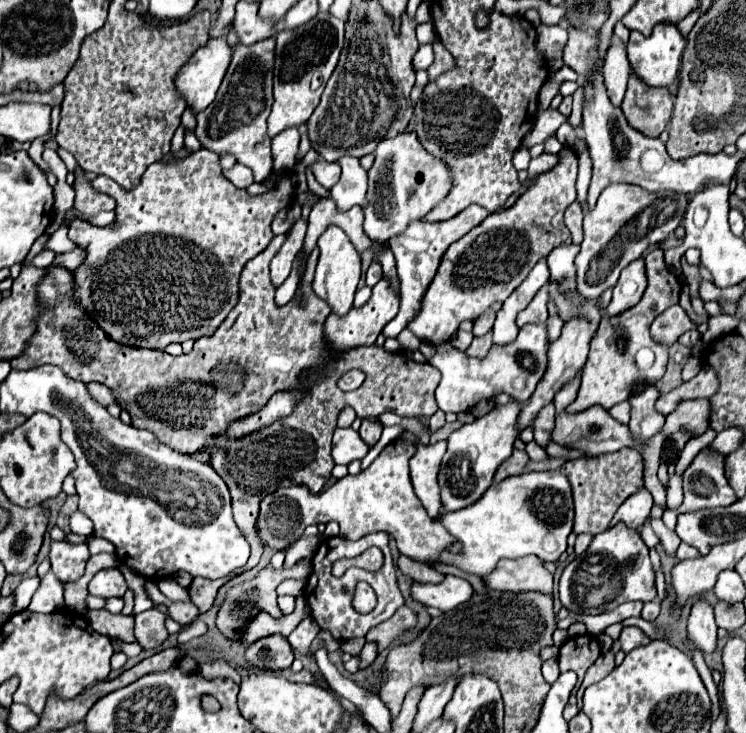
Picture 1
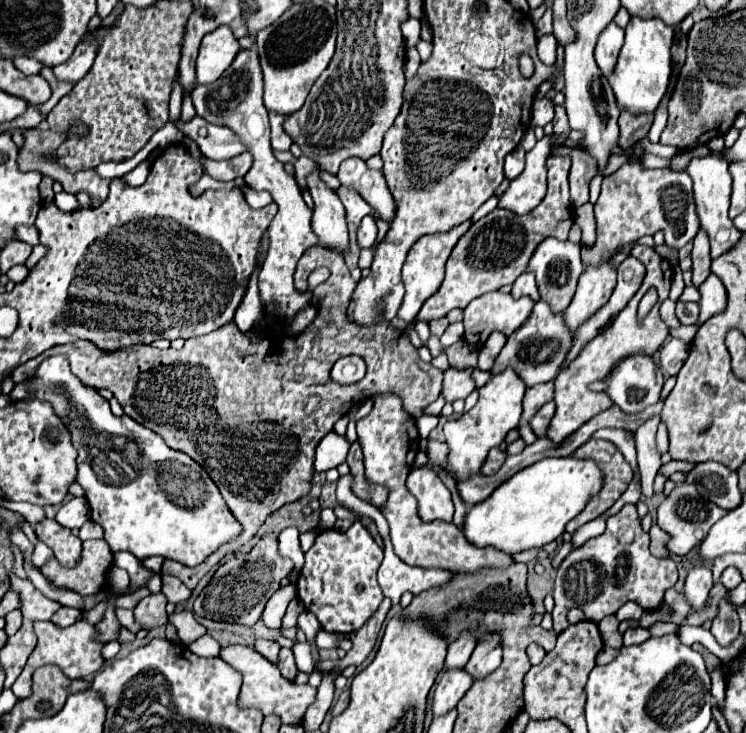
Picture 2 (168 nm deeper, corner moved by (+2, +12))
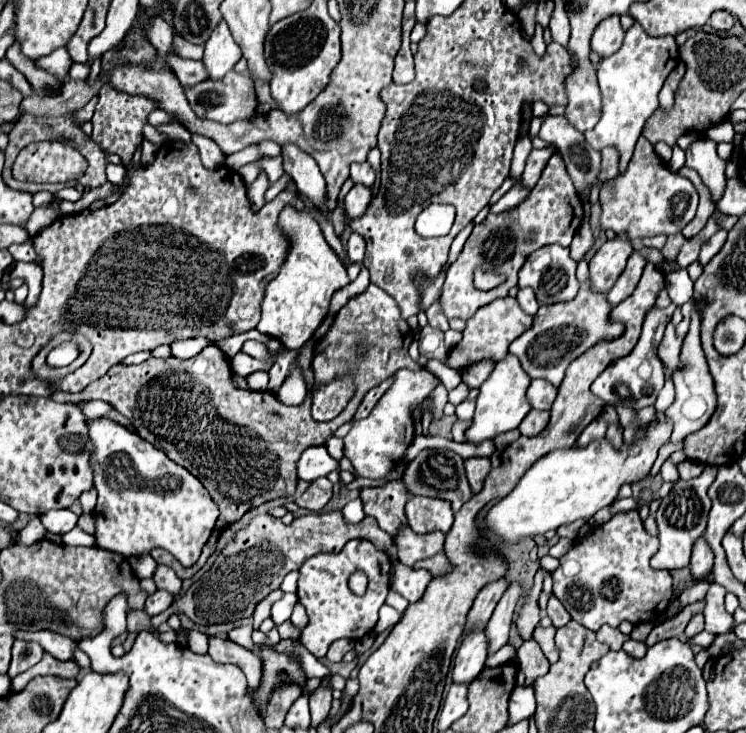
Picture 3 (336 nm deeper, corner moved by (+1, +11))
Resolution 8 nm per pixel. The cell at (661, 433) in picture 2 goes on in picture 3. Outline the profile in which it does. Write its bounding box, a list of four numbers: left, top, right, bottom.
[666,301,716,443]

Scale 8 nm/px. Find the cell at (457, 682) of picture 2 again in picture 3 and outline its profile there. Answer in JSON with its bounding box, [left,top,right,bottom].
[452,631,488,683]

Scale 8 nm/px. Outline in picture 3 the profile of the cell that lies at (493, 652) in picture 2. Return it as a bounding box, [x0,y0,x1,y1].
[486,583,522,655]

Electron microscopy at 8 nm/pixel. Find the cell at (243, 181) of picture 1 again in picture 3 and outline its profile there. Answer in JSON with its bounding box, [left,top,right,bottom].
[248,171,270,211]

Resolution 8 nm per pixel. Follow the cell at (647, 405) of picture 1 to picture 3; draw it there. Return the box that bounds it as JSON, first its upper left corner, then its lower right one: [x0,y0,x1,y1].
[592,303,678,409]

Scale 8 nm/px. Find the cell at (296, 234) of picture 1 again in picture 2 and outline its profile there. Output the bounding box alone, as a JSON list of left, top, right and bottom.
[191,48,321,324]

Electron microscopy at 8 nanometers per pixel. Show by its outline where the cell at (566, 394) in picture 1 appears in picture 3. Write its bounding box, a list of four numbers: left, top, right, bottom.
[608,252,646,307]

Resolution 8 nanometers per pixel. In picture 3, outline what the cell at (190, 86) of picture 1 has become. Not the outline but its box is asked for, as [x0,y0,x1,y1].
[204,21,242,79]

